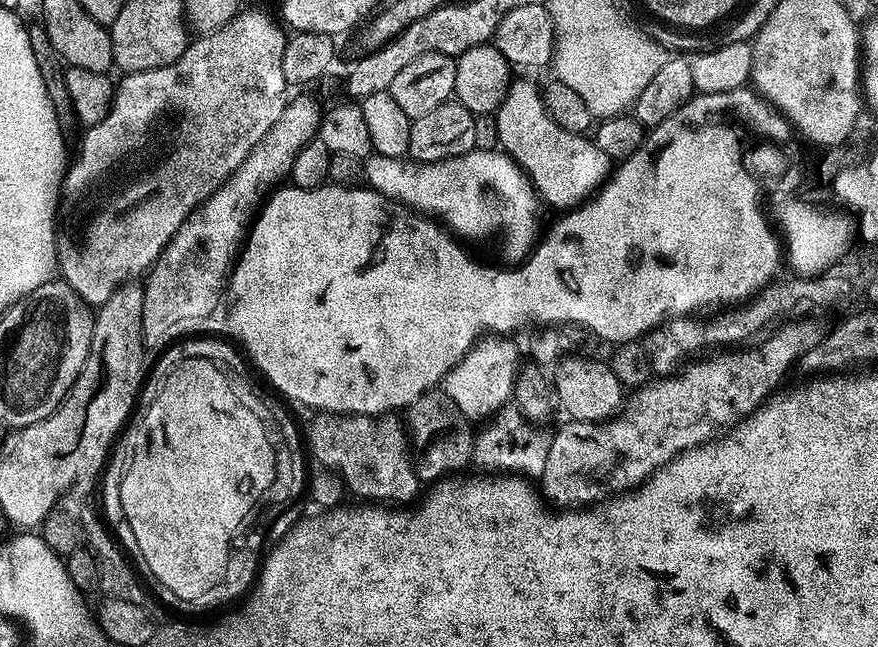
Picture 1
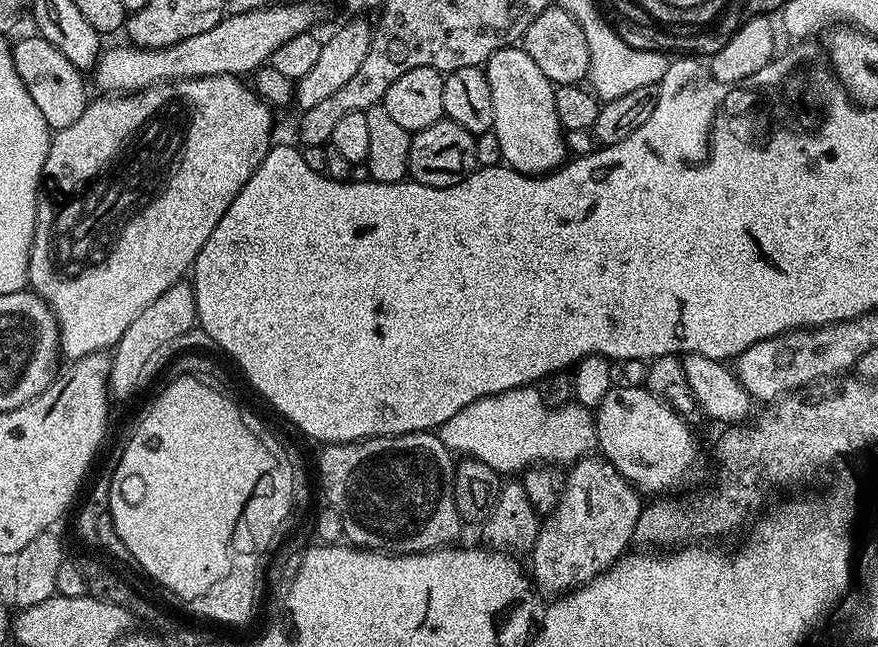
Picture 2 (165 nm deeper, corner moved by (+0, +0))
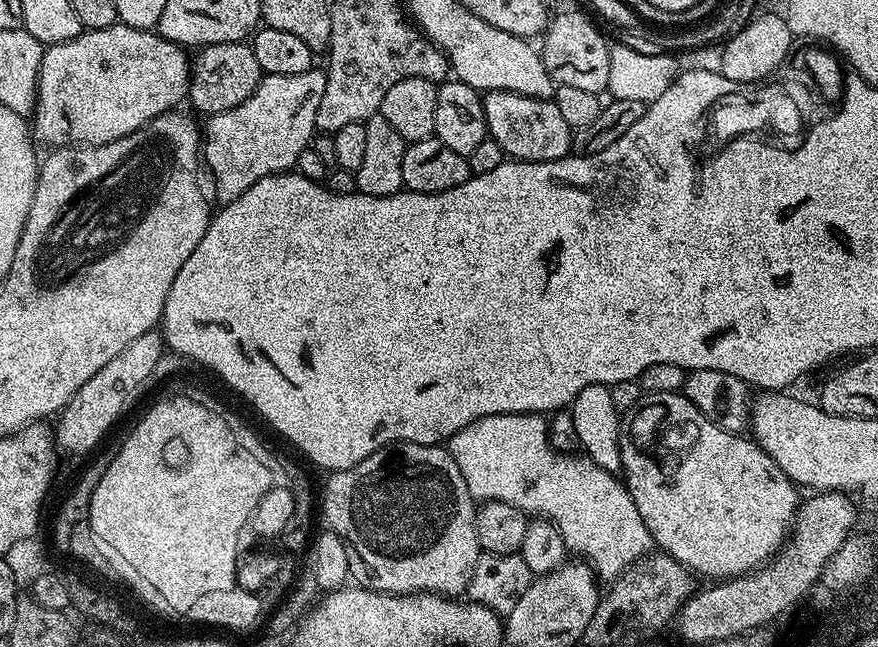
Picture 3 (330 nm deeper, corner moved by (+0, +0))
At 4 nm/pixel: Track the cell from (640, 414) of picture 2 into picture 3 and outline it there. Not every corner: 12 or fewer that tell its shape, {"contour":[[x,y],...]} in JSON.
{"contour":[[679,391],[620,421],[653,545],[749,575],[802,503],[747,435]]}

